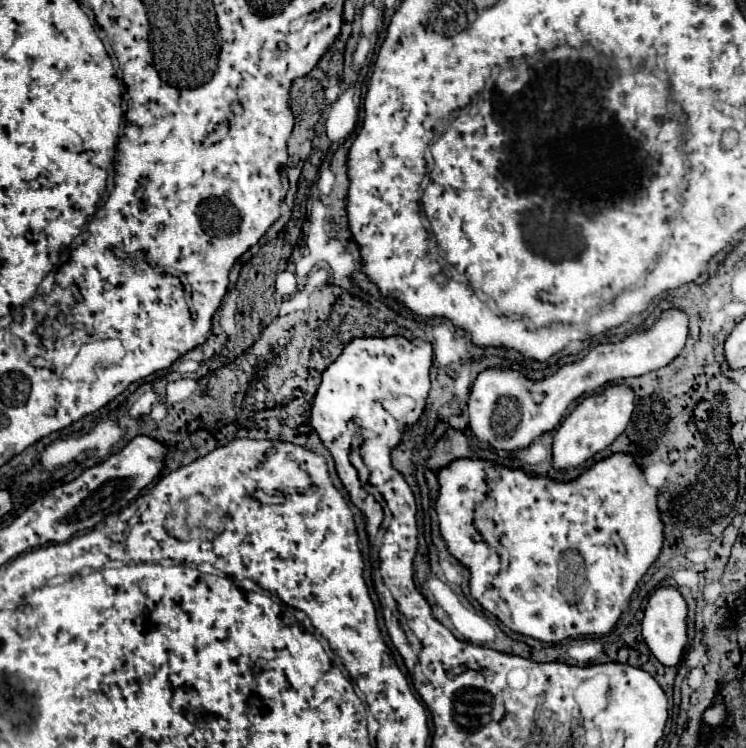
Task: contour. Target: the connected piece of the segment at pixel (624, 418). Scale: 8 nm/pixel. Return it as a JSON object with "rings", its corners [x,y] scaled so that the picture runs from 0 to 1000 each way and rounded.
{"rings":[[[818,516],[815,521],[783,532],[759,556],[759,561],[751,567],[751,572],[743,580],[740,623],[751,631],[756,631],[759,626],[775,626],[804,602],[812,602],[845,564],[847,543],[850,543],[850,527],[839,516]]]}

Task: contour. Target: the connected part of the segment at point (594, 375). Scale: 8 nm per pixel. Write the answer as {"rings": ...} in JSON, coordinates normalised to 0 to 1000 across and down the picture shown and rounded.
{"rings":[[[895,414],[871,441],[861,447],[853,444],[828,460],[802,460],[783,481],[759,487],[724,511],[708,508],[692,495],[649,495],[635,508],[627,535],[630,575],[641,588],[657,594],[662,602],[702,602],[727,580],[740,578],[751,567],[761,543],[780,527],[898,487],[917,465],[920,449],[922,422],[914,414]]]}

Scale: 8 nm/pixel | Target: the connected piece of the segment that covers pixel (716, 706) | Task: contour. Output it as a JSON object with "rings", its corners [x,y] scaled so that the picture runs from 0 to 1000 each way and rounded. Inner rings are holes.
{"rings":[[[962,930],[957,936],[957,941],[944,952],[944,965],[952,971],[952,973],[962,973],[973,960],[973,947],[971,947],[971,939],[968,933]]]}

